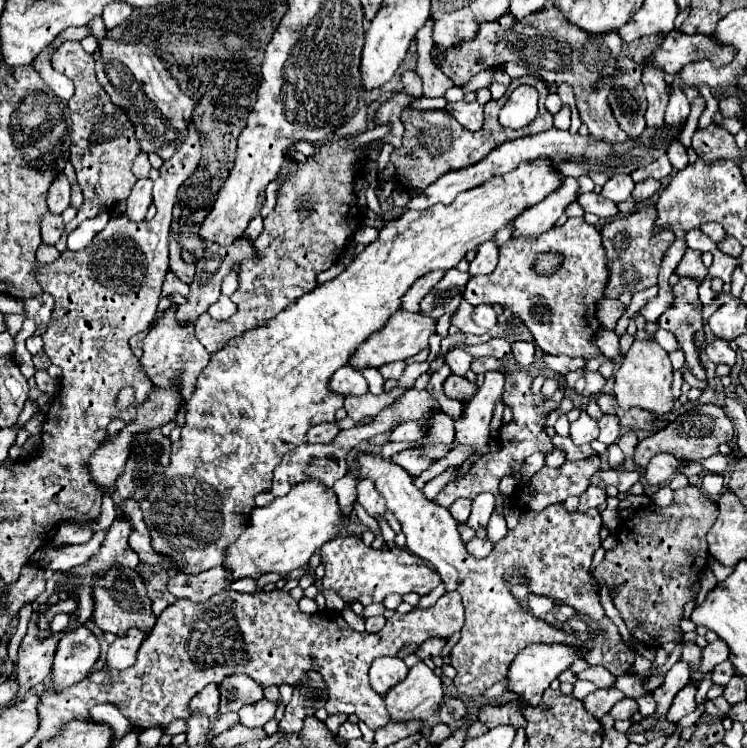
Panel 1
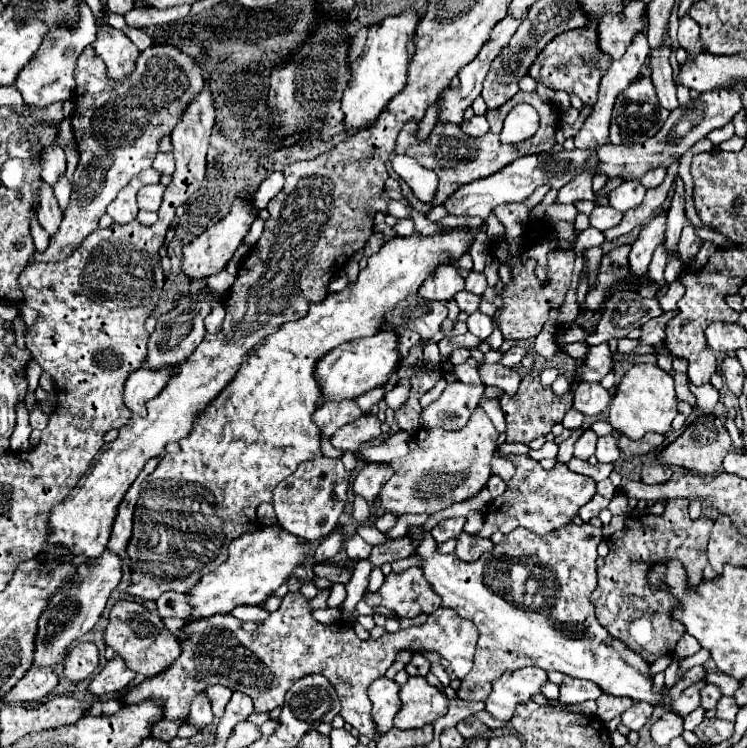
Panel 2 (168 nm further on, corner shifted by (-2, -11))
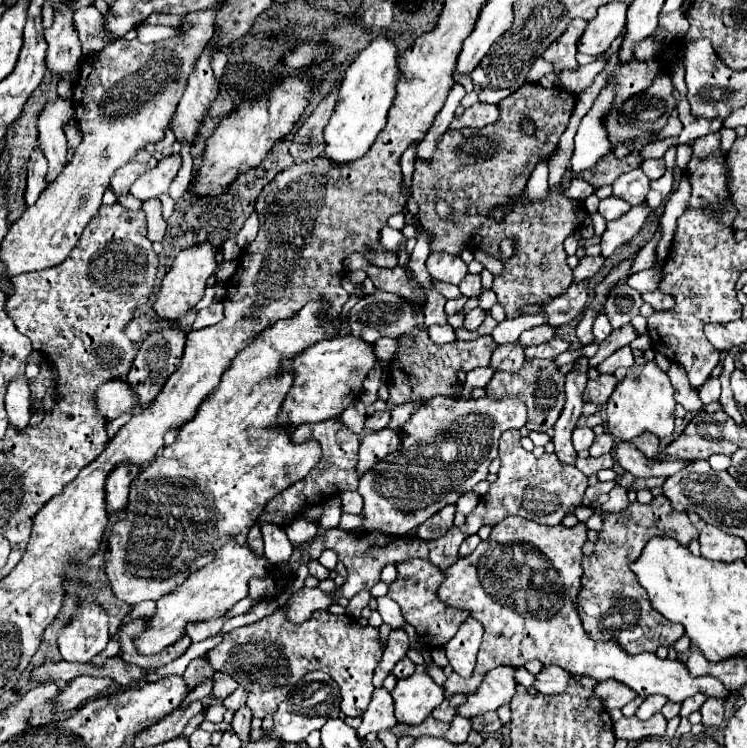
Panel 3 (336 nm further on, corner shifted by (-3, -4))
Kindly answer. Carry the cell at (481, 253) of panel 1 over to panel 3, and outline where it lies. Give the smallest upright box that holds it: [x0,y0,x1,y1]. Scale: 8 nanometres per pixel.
[459,274,483,298]

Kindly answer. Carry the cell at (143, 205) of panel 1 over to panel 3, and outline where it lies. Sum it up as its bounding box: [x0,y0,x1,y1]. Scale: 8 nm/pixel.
[129,154,181,200]

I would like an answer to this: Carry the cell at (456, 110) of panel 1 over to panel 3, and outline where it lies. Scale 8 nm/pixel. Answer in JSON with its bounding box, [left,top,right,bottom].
[449,104,499,129]

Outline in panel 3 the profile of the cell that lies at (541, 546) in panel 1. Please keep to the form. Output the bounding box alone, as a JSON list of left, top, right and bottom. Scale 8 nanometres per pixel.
[432,516,731,723]

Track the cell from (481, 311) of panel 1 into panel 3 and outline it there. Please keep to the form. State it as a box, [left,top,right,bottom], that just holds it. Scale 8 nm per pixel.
[463,306,485,332]

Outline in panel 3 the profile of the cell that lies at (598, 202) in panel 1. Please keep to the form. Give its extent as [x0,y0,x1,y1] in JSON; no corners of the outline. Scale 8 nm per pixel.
[599,196,631,220]

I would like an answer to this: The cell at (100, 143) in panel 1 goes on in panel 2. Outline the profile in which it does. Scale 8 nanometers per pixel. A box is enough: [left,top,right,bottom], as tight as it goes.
[32,47,204,261]

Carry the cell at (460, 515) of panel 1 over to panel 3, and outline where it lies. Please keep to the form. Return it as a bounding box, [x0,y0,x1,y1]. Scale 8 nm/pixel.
[417,506,455,540]

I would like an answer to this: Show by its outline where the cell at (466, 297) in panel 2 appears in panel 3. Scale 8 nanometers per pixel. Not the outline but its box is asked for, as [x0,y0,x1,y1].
[431,280,461,300]

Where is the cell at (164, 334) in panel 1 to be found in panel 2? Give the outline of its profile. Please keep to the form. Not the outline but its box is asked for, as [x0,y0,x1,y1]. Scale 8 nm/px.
[124,367,178,415]

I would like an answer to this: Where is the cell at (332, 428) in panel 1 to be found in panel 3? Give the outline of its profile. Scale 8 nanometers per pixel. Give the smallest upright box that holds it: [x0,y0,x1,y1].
[363,412,391,434]

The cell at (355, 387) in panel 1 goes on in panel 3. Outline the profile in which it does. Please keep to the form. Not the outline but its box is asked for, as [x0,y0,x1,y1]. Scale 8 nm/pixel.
[247,420,359,556]

